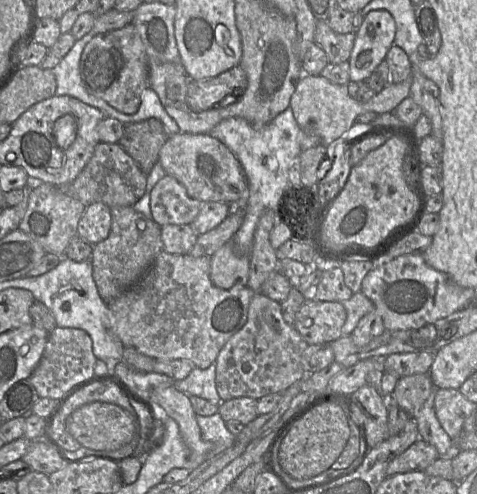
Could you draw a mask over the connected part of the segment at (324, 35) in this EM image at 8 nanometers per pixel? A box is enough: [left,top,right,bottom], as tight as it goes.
[314,20,355,63]

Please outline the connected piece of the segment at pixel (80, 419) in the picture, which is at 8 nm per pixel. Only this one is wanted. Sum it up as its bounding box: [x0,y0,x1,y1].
[66,401,135,451]

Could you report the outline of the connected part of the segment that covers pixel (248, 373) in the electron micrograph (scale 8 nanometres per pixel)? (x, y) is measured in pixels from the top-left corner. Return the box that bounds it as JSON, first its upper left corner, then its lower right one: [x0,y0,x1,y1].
[215,292,307,401]

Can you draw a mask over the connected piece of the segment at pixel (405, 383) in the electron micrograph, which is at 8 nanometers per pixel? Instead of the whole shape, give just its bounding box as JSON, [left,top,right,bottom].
[385,373,433,419]

